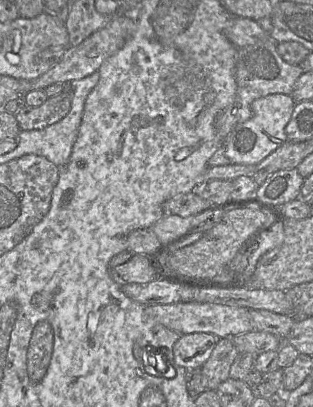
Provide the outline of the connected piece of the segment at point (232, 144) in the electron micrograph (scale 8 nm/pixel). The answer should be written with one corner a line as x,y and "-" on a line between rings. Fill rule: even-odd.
271,94
251,104
252,116
236,125
224,141
225,154
234,164
258,164
288,139
285,128
291,119
295,101
291,95

